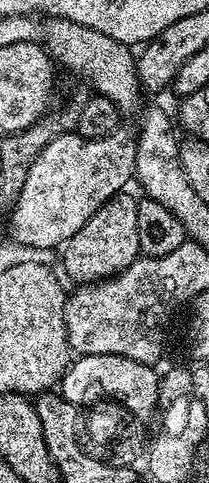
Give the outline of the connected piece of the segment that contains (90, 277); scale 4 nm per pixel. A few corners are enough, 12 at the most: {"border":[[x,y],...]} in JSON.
{"border":[[114,194],[61,247],[62,273],[102,282],[140,257],[139,202]]}

